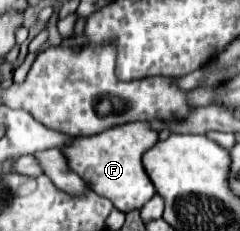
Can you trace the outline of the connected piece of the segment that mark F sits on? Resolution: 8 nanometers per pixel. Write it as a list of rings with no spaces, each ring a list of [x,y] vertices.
[[[140,121],[118,125],[92,137],[74,139],[64,153],[68,157],[70,169],[84,177],[94,193],[110,199],[122,213],[130,213],[134,209],[142,209],[142,205],[156,195],[156,189],[142,165],[142,155],[154,147],[154,143],[158,143],[158,133],[152,131],[148,123]]]

